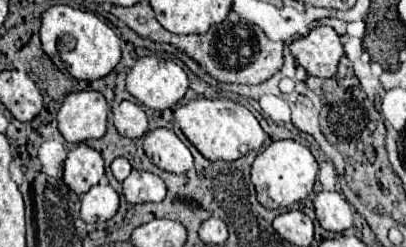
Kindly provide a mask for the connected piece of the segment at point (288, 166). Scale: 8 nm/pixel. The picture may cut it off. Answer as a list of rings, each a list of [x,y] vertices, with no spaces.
[[[279,140],[257,154],[251,166],[251,182],[257,190],[257,200],[265,208],[285,208],[305,200],[313,192],[317,172],[317,160],[303,144],[293,140]]]

